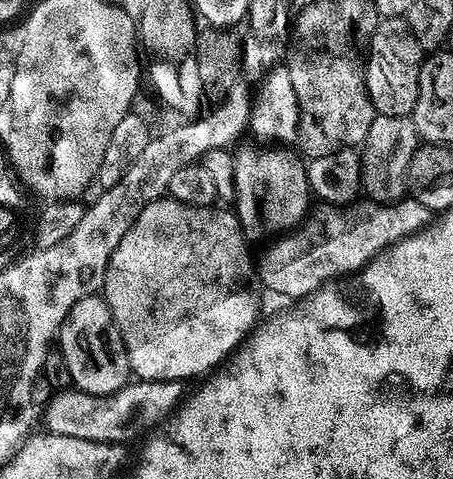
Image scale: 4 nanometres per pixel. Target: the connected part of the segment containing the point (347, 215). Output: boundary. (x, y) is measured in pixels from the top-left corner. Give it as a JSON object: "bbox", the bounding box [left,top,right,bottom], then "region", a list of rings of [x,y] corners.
{"bbox":[259,201,434,301],"region":[[[357,201],[345,207],[320,205],[317,208],[299,230],[277,238],[273,242],[277,243],[261,259],[259,256],[259,286],[261,283],[266,290],[285,295],[291,301],[303,300],[325,283],[360,271],[375,255],[387,251],[400,239],[423,231],[434,219],[433,212],[415,201],[400,201],[395,205]]]}

